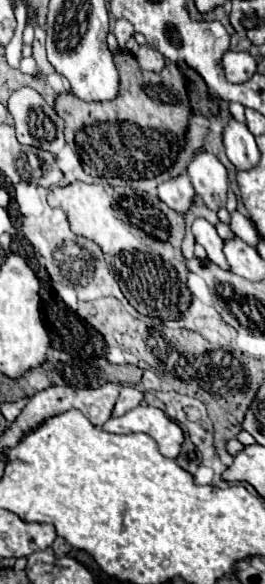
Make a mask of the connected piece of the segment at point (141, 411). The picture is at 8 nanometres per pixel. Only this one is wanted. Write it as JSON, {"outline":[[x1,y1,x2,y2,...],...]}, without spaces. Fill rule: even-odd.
{"outline":[[139,405,121,417,111,417,105,421,103,431,109,433,147,433,159,447,159,453,175,459,183,443,181,427,171,421,161,409,151,405]]}

